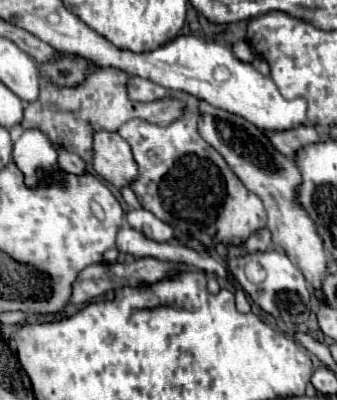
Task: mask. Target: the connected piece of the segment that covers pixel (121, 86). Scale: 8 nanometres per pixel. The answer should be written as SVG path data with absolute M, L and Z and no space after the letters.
M113 67L91 69L85 81L81 81L81 85L75 85L75 87L59 87L51 83L49 79L41 79L41 97L25 105L21 127L41 129L43 133L49 135L49 139L57 147L77 153L85 163L91 163L93 161L93 133L97 131L115 133L125 121L135 119L135 117L147 119L157 125L167 125L181 115L183 103L177 99L159 99L153 103L129 101L125 83L127 83L127 73L121 69L113 69Z

